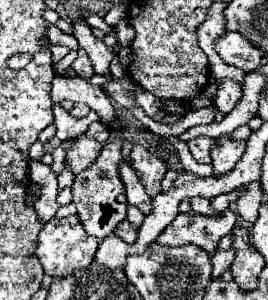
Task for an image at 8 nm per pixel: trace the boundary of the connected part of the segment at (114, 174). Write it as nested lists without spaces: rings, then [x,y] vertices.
[[[118,112],[116,120],[114,120],[114,128],[116,128],[116,138],[112,138],[108,144],[104,144],[98,160],[82,170],[76,178],[74,178],[74,186],[72,186],[72,194],[74,194],[74,204],[78,208],[78,218],[84,226],[84,230],[90,236],[96,236],[98,240],[104,240],[106,236],[110,236],[116,226],[126,218],[126,192],[122,186],[122,180],[118,178],[118,166],[124,162],[120,150],[122,150],[122,142],[124,142],[124,114]]]

